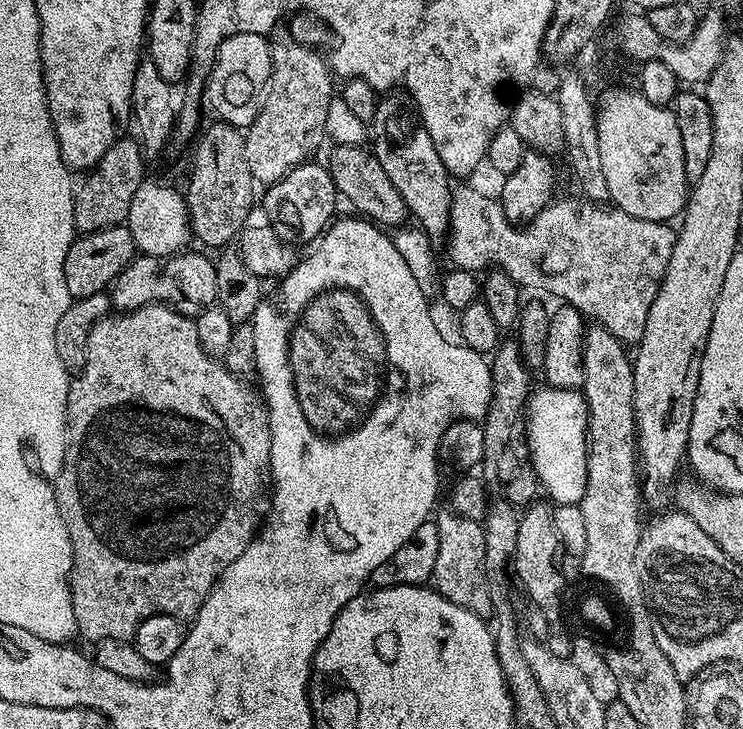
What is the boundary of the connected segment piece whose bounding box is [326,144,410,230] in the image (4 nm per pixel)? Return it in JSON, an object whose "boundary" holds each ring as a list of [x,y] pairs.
{"boundary":[[[332,144],[329,149],[326,167],[334,178],[337,193],[343,199],[345,196],[357,208],[355,211],[361,217],[371,220],[381,229],[399,229],[403,225],[400,223],[404,219],[407,221],[410,213],[402,194],[398,194],[398,186],[394,186],[394,182],[390,182],[390,178],[386,175],[386,170],[382,170],[382,162],[378,162],[374,153],[364,146]]]}

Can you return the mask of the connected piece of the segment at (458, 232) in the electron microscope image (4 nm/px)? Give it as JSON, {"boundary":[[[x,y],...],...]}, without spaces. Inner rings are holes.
{"boundary":[[[457,187],[452,193],[450,206],[446,237],[448,256],[457,269],[475,274],[480,272],[479,268],[495,266],[521,289],[537,288],[540,292],[549,292],[565,305],[576,308],[581,316],[614,334],[614,338],[618,338],[621,344],[635,346],[640,343],[646,330],[646,318],[666,274],[666,266],[674,250],[676,232],[671,223],[634,218],[634,214],[626,214],[615,206],[591,202],[581,205],[579,208],[572,200],[556,198],[533,220],[523,226],[517,226],[506,218],[495,195],[487,196],[476,188]]]}

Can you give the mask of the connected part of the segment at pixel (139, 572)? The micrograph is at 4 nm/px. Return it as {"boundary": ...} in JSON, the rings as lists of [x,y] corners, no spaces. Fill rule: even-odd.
{"boundary":[[[147,304],[132,312],[103,316],[90,330],[88,357],[80,376],[68,385],[68,426],[64,441],[64,461],[56,476],[56,501],[72,547],[72,605],[77,633],[91,642],[132,637],[142,621],[159,612],[181,618],[195,617],[220,575],[256,539],[272,511],[272,463],[270,426],[263,395],[242,376],[235,376],[217,357],[202,350],[193,317],[184,316],[167,304]]]}

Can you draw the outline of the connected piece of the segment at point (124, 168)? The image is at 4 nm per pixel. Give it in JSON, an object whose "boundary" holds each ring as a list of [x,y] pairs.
{"boundary":[[[121,138],[102,154],[102,158],[96,167],[87,173],[84,181],[79,181],[74,195],[74,222],[77,233],[97,232],[106,230],[115,224],[124,224],[127,214],[130,212],[130,202],[134,199],[134,194],[140,183],[146,179],[145,160],[140,153],[139,139]]]}

